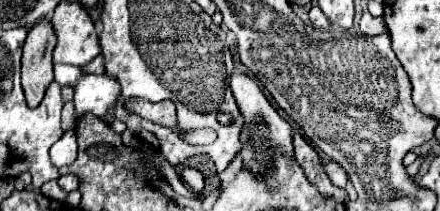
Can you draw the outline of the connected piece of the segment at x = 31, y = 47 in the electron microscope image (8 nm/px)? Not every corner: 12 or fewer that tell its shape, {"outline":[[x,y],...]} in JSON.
{"outline":[[37,22],[23,46],[21,72],[29,108],[53,82],[51,54],[57,34]]}

